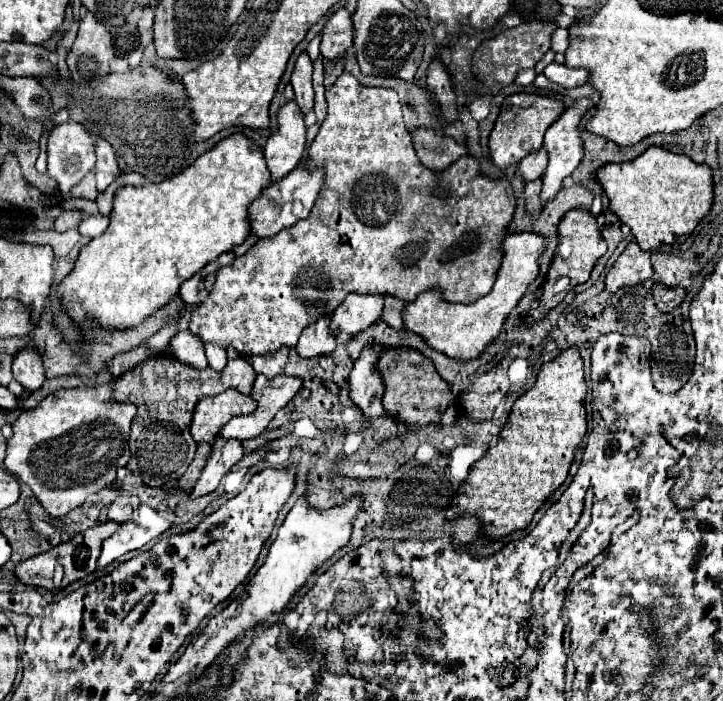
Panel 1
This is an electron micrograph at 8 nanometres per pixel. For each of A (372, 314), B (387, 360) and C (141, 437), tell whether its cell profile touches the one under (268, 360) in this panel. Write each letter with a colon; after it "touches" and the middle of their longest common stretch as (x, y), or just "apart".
A: apart
B: apart
C: touches (251, 364)

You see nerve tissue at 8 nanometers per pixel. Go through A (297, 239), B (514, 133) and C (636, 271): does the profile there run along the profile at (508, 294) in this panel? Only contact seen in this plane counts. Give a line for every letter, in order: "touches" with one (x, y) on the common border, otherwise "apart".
A: touches (471, 301)
B: apart
C: apart

